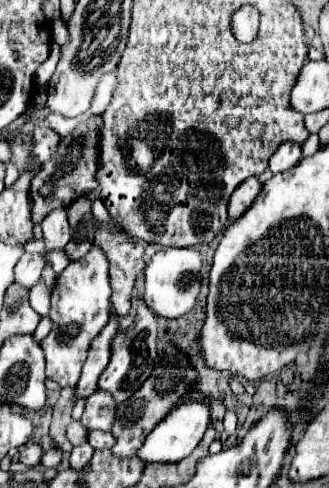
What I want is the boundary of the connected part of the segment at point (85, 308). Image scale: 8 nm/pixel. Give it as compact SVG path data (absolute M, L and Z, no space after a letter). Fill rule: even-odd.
M92 248L82 260L70 262L68 268L58 276L56 288L52 292L52 330L40 342L46 354L46 376L56 380L62 388L74 386L80 378L82 364L92 340L108 324L110 308L110 278L108 278L108 260L100 248Z

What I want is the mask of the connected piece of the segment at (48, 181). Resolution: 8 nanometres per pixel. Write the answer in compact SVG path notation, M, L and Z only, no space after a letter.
M92 116L88 122L82 122L70 136L62 138L54 156L54 162L46 162L38 176L30 182L30 200L32 200L32 220L40 224L44 216L60 206L70 206L80 196L98 188L96 170L98 170L98 148L96 140L100 136L102 118Z

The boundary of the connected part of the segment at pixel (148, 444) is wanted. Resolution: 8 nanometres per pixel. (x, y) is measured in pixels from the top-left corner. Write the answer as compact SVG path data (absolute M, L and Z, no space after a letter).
M186 402L182 406L176 406L144 440L142 448L138 450L138 458L144 464L176 464L198 446L208 424L210 424L208 402Z

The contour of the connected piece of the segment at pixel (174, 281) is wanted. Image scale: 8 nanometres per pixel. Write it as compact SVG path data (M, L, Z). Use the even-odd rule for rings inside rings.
M162 248L158 250L144 268L144 302L162 318L178 318L196 306L200 292L198 272L202 268L200 254L194 248Z

